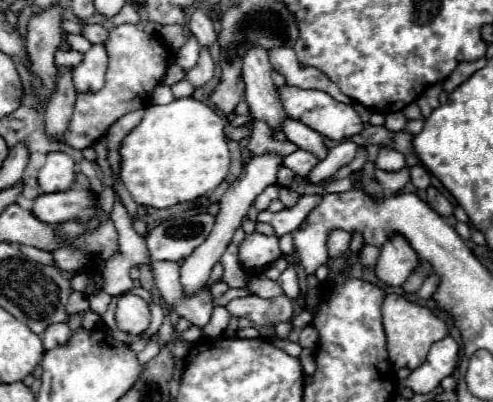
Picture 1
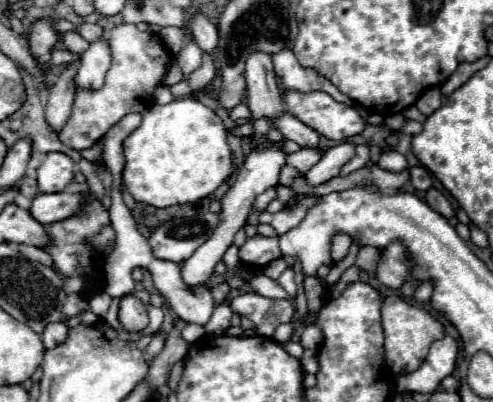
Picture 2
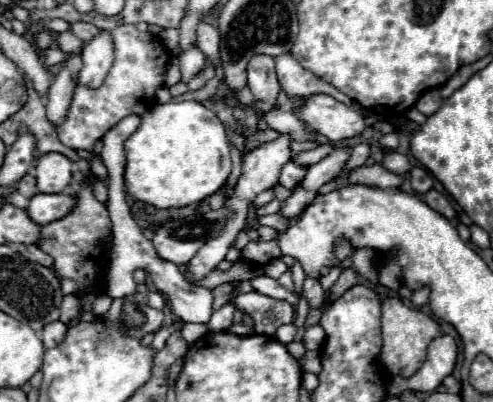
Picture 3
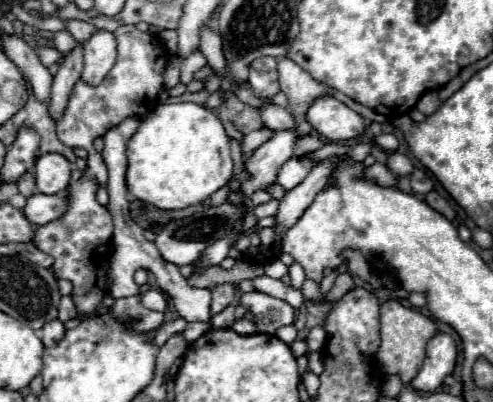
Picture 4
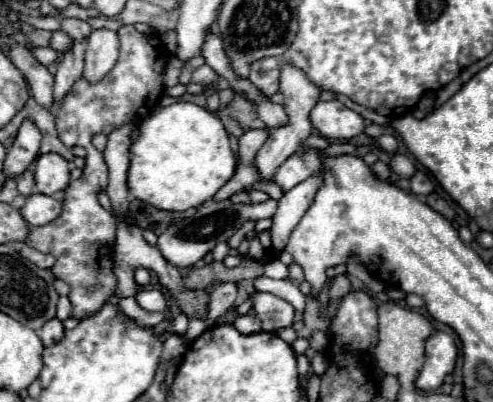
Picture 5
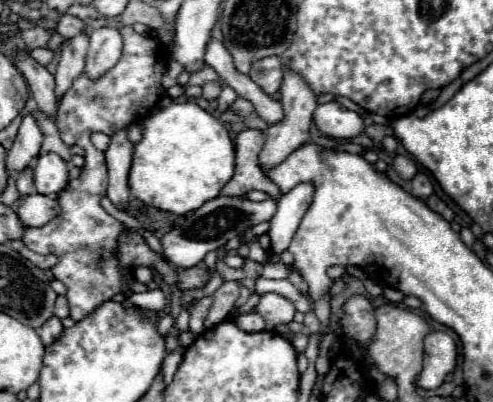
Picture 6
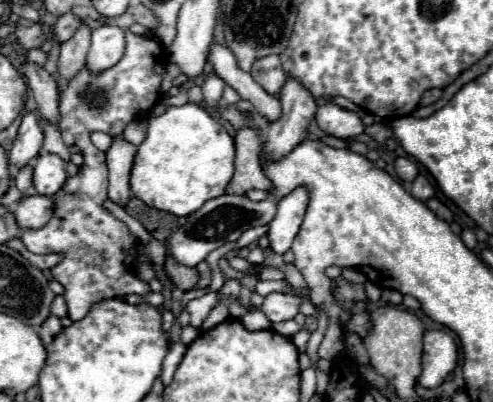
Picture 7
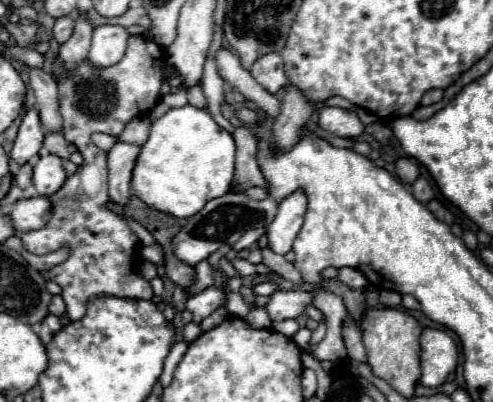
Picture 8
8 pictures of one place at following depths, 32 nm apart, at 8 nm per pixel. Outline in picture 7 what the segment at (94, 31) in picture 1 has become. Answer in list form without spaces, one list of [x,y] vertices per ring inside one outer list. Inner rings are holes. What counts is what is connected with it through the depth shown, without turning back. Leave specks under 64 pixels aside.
[[[70,12],[64,14],[64,16],[60,16],[56,20],[56,24],[54,24],[54,36],[56,36],[56,40],[60,44],[72,38],[72,32],[76,32],[76,20],[80,20],[80,18],[74,16],[74,14],[70,14]]]

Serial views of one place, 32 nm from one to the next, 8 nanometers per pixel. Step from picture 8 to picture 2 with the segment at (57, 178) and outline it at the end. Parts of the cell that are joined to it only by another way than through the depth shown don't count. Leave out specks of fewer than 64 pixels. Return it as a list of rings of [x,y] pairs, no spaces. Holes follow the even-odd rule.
[[[48,152],[38,168],[40,192],[64,192],[74,178],[74,162],[60,152]]]

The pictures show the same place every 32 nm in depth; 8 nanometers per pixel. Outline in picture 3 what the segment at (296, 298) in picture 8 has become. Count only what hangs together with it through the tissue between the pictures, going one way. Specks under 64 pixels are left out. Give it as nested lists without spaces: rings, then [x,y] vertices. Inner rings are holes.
[[[260,292],[238,294],[234,304],[236,304],[236,308],[240,308],[252,316],[256,334],[274,336],[278,326],[294,322],[294,308],[288,302],[264,296]]]

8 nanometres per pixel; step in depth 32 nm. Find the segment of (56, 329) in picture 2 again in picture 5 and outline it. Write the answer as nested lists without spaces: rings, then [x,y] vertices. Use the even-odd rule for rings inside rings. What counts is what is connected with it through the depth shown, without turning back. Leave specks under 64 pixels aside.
[[[52,318],[40,330],[36,330],[36,334],[40,336],[40,340],[42,340],[44,346],[56,344],[56,340],[60,340],[60,336],[64,334],[64,326],[62,326],[62,322],[58,318]]]

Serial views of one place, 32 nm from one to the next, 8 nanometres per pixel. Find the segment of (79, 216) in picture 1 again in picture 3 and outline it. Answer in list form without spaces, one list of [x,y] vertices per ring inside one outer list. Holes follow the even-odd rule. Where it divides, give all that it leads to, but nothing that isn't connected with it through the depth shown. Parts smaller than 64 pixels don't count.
[[[36,194],[30,198],[26,214],[32,222],[44,226],[70,212],[74,206],[74,196],[70,194]]]

